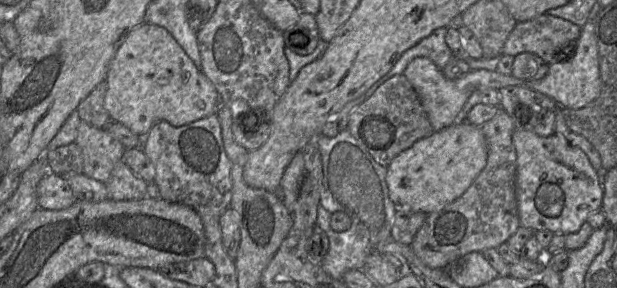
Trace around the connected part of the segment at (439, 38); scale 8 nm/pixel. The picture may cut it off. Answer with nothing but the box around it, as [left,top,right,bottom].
[379,27,453,85]

